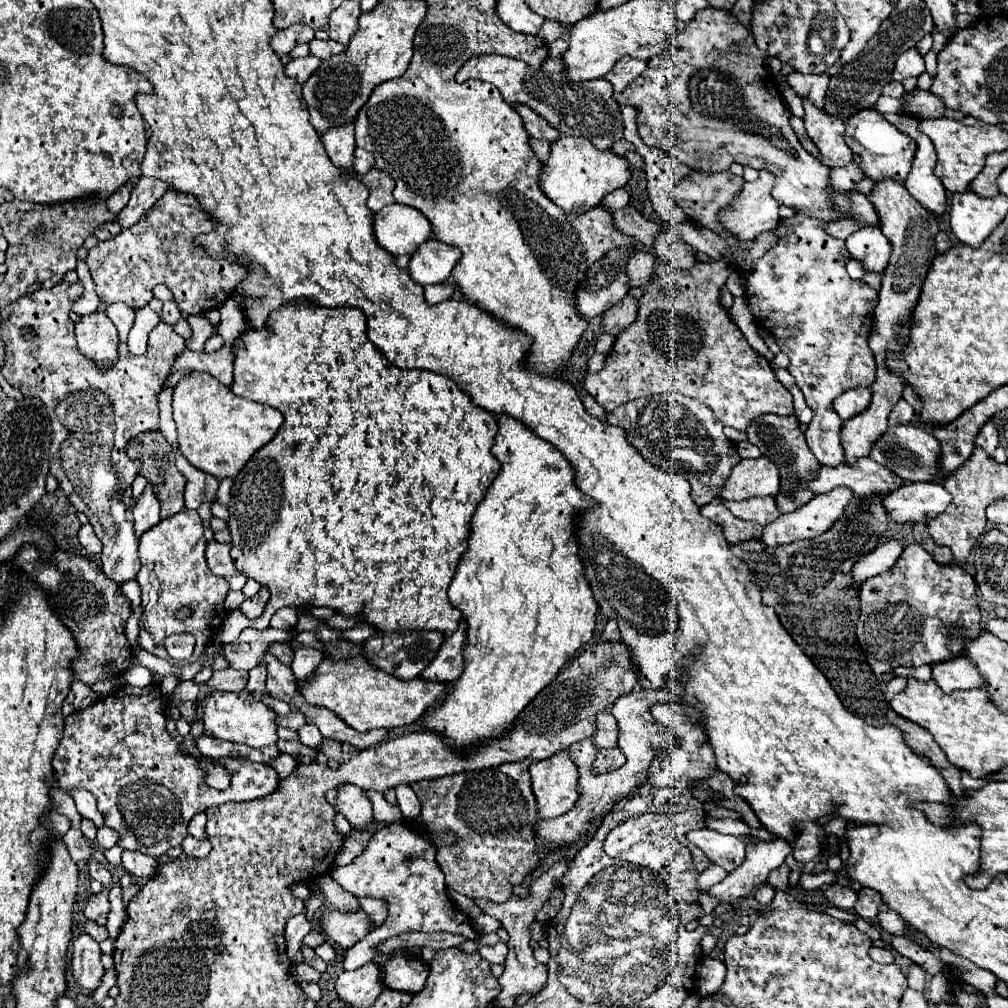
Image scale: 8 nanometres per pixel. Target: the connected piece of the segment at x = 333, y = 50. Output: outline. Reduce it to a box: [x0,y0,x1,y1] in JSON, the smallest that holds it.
[309,39,345,59]

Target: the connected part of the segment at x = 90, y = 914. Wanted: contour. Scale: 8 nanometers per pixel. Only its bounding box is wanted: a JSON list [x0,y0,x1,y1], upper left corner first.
[85,889,109,921]

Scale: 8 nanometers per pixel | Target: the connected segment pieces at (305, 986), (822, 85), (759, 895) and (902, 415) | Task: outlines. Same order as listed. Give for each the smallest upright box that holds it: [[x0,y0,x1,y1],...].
[[299,981,321,1001],[785,71,829,107],[755,883,775,909],[889,399,915,425]]

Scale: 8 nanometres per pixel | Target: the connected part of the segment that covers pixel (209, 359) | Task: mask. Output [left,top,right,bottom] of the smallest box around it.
[171,345,233,387]

